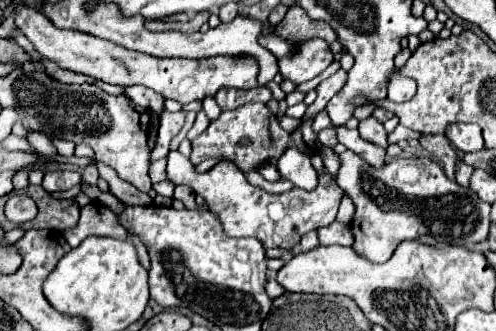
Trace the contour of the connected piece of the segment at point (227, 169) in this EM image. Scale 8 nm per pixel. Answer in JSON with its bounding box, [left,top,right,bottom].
[167,150,343,248]

